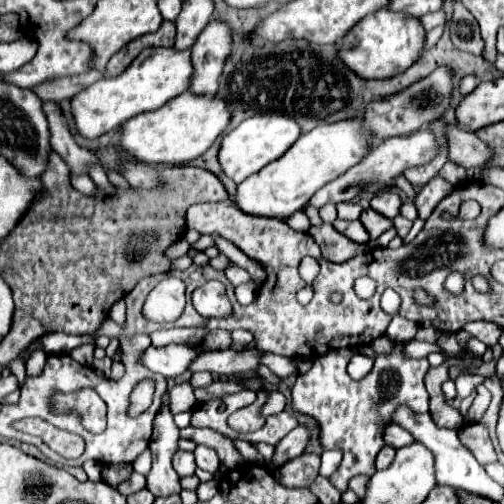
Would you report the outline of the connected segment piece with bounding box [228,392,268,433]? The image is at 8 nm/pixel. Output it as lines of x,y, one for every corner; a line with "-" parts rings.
260,392
254,404
250,404
250,406
234,412
228,418
230,428
234,428
234,430
240,433
251,433
262,428
265,424
265,419
260,416
260,410
266,404
266,398
268,398
268,394

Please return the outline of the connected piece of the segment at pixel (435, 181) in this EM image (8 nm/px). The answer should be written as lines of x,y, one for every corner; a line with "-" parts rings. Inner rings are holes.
440,176
432,178
432,180
416,194
414,204
416,204
416,208
418,208
418,218
426,220
426,218
432,214
432,210
436,208
436,204
438,204
444,196
448,196
452,190
454,190
454,186
452,186
452,184
446,184
446,180
442,180

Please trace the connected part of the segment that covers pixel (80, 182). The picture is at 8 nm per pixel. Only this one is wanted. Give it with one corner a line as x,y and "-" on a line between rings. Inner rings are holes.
72,174
70,176
70,182
72,182
72,186
77,191
86,196
90,196
90,192
94,192
94,188
96,188
96,184
92,182
92,178
88,174
82,174
82,176
80,174

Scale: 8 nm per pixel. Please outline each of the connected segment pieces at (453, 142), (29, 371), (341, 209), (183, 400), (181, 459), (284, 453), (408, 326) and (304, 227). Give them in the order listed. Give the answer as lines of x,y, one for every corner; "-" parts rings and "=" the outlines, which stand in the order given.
450,126
448,138
448,160
462,164
464,168
486,168
492,162
494,152
472,132
464,132
458,126
=
41,348
36,349
36,352
30,356
30,360
26,362
26,376
40,376
44,362
46,362
46,354
=
338,204
338,216
342,220
356,220
358,212
362,212
360,204
=
188,382
176,384
176,386
170,390
170,412
172,412
172,414
192,410
194,406
196,406
196,398
194,398
192,386
190,386
=
178,450
172,458
172,466
178,472
178,476
190,476
196,470
196,462
194,462
194,454
192,452
184,452
=
296,426
286,438
282,438
280,444
276,444
276,454
274,454
274,462
270,464
270,468
282,466
284,462
300,456
310,440
310,430
306,426
=
399,315
393,317
386,333
395,342
407,343
414,339
418,324
=
300,210
287,219
287,224
296,231
308,232
310,221
305,212

